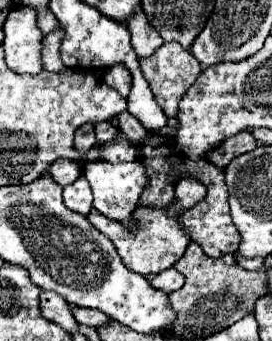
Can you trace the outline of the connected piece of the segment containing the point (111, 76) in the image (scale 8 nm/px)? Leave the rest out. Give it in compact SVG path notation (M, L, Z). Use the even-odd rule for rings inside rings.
M117 63L113 67L109 67L103 75L105 83L118 91L123 97L127 98L129 89L131 89L131 73L123 63Z

